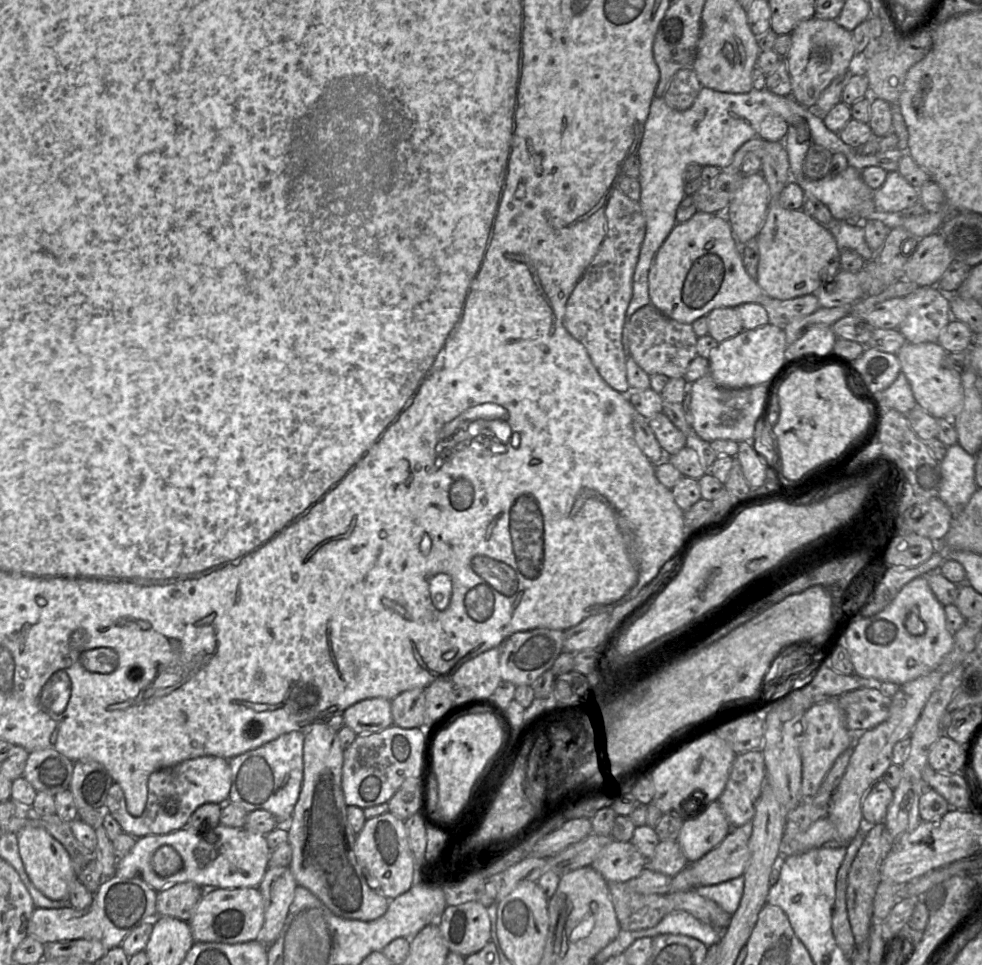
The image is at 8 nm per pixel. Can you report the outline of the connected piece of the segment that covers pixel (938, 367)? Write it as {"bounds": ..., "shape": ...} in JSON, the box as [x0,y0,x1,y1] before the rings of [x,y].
{"bounds":[896,342,963,419],"shape":[[[906,342],[896,354],[917,405],[938,419],[954,418],[963,402],[961,374],[944,366],[946,354],[938,342]]]}

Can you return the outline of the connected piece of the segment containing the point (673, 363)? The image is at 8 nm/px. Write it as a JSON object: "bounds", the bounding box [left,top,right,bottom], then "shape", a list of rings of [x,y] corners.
{"bounds":[628,303,698,378],"shape":[[[651,303],[632,314],[629,319],[628,335],[628,357],[631,357],[649,376],[663,374],[669,378],[683,377],[690,362],[697,356],[696,343],[698,337],[692,329],[692,324],[680,323],[665,316]]]}

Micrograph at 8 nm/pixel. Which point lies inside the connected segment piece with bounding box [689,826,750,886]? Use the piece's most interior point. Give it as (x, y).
(728, 860)

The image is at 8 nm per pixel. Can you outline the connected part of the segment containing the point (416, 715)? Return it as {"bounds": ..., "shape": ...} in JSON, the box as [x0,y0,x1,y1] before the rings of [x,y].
{"bounds":[391,689,425,729],"shape":[[[424,689],[404,691],[391,700],[393,723],[403,729],[425,725]]]}

